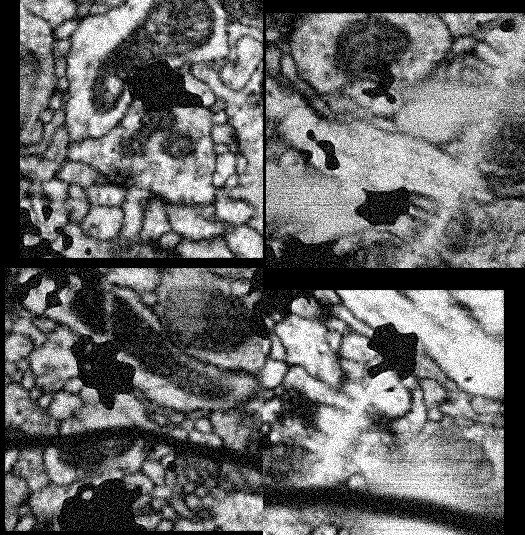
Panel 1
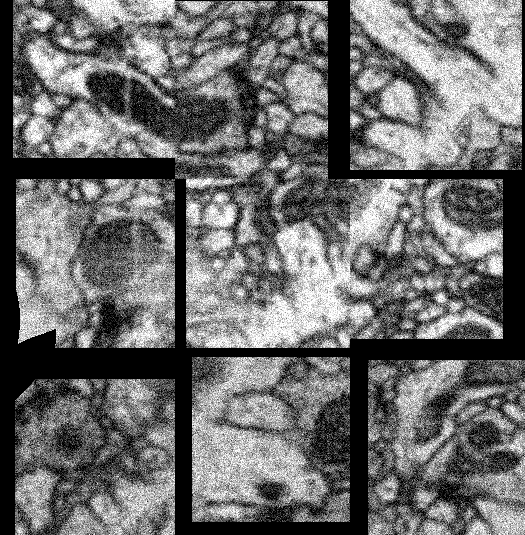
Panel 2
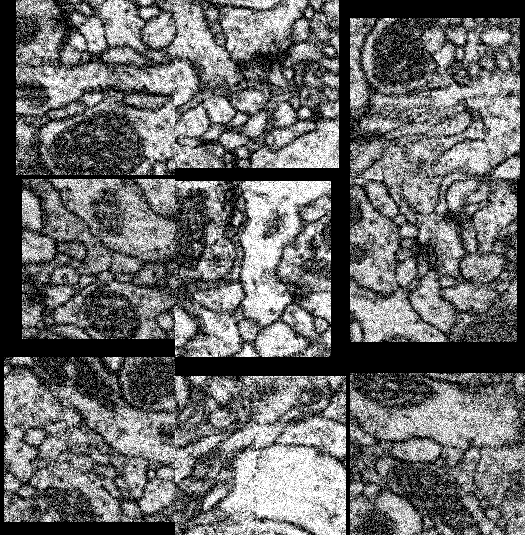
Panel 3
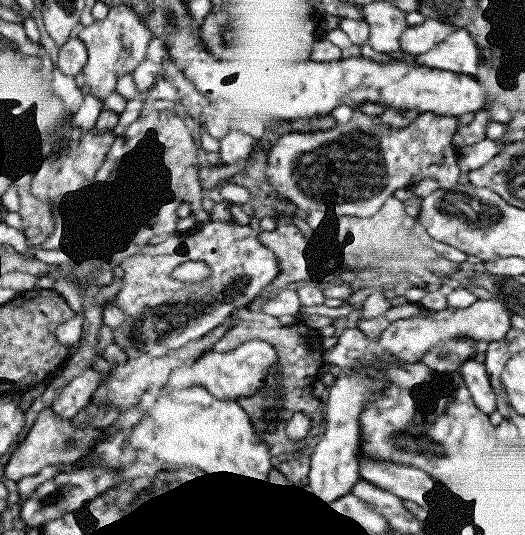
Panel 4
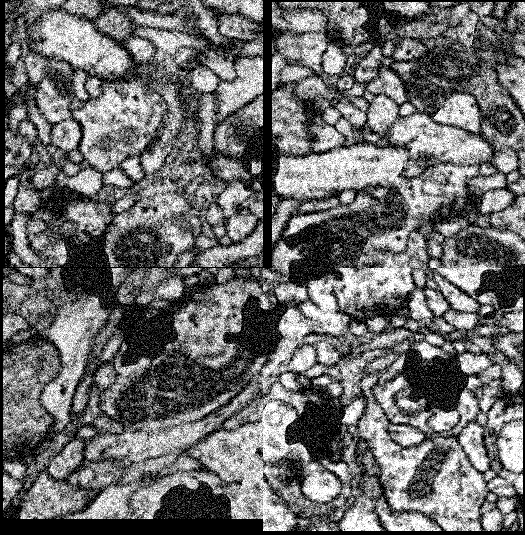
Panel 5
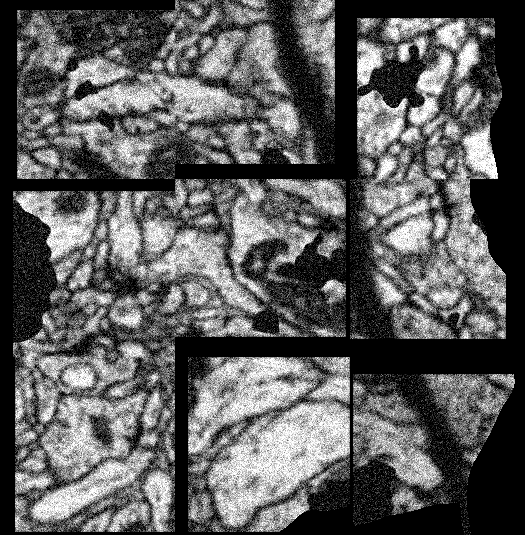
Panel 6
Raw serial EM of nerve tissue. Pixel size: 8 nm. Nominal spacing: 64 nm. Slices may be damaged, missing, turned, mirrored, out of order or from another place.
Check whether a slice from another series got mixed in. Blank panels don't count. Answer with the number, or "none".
none

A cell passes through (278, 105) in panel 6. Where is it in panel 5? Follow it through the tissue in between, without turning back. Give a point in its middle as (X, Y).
(236, 194)

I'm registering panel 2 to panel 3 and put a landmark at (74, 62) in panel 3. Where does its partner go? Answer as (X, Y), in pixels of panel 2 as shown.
(257, 139)

